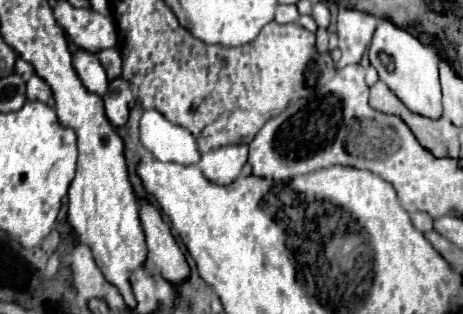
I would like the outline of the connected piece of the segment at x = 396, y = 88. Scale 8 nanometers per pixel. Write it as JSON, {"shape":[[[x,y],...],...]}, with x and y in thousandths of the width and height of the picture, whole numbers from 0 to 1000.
{"shape":[[[821,64],[812,108],[803,121],[803,140],[799,140],[799,204],[812,217],[821,255],[838,268],[847,293],[855,293],[860,318],[886,357],[916,363],[929,376],[955,369],[942,191],[946,191],[942,159],[929,134],[911,134],[903,115],[851,76],[847,64]]]}

